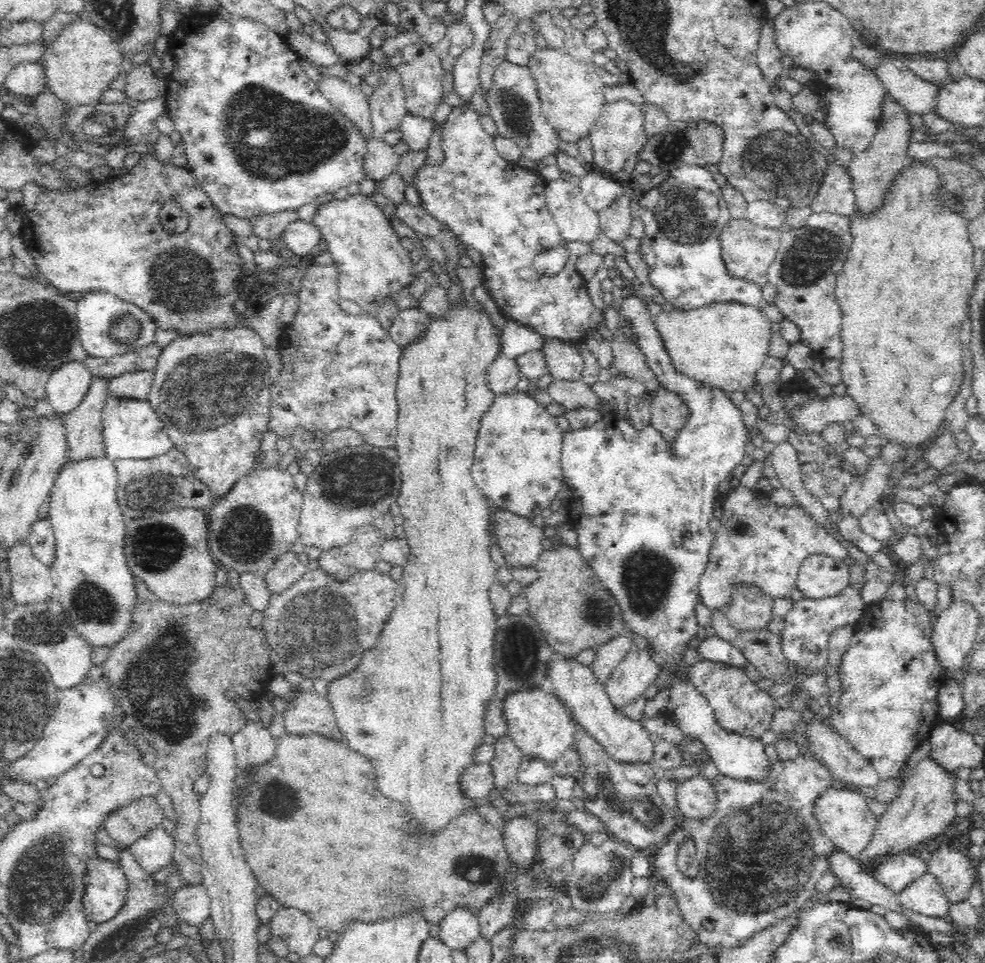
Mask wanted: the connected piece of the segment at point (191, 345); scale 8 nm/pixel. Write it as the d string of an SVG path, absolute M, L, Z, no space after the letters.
M242 326L232 330L212 330L210 333L177 337L161 349L157 356L148 401L164 423L164 432L172 439L176 450L183 452L194 471L213 494L224 497L261 460L260 446L272 418L271 386L264 353L265 342L255 330Z

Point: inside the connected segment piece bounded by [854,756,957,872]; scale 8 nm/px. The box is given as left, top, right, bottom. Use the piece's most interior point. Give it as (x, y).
(924, 807)

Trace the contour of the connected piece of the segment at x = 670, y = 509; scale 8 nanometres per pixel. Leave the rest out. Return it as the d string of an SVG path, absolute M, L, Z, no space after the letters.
M635 290L624 300L621 299L620 303L629 332L637 339L657 381L672 391L678 391L689 404L692 414L686 426L670 441L651 423L639 429L633 416L622 417L618 412L610 412L599 422L584 429L564 431L561 469L564 484L568 486L572 496L567 505L568 522L577 532L580 554L606 591L616 599L618 609L622 611L625 630L651 644L652 651L662 665L670 670L669 680L672 680L672 686L665 709L670 720L680 728L684 736L703 744L718 772L738 779L760 779L769 771L764 744L760 739L748 738L723 728L716 719L714 707L710 706L708 699L688 679L691 667L682 662L686 650L690 649L690 644L698 636L696 604L700 604L700 578L708 566L714 546L713 514L718 486L730 480L732 471L742 462L746 453L747 427L740 409L724 391L696 382L675 369L655 325L655 317L650 314L646 301Z

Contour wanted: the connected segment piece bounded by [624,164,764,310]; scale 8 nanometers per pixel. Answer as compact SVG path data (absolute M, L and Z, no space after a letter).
M697 164L676 168L670 172L665 182L660 186L652 186L650 192L642 196L639 206L645 234L640 240L640 252L626 252L625 262L641 283L650 282L674 308L694 310L714 302L737 302L758 307L758 304L764 300L760 283L728 273L720 234L732 215L724 202L723 188L716 184L712 172Z

